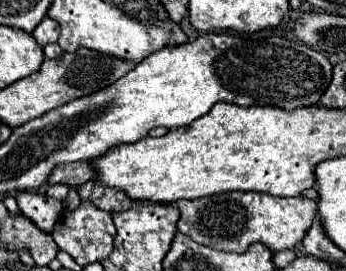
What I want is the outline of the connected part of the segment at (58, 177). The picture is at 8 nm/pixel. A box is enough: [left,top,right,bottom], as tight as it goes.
[48,161,96,185]

